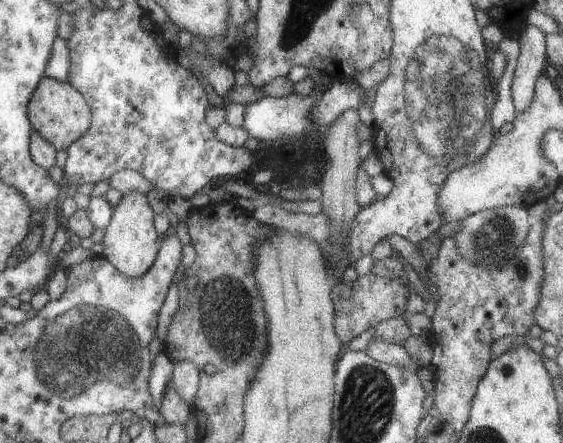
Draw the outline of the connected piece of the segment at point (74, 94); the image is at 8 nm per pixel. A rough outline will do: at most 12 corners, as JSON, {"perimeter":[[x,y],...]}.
{"perimeter":[[45,76],[26,112],[56,150],[89,129],[89,106],[69,82]]}

